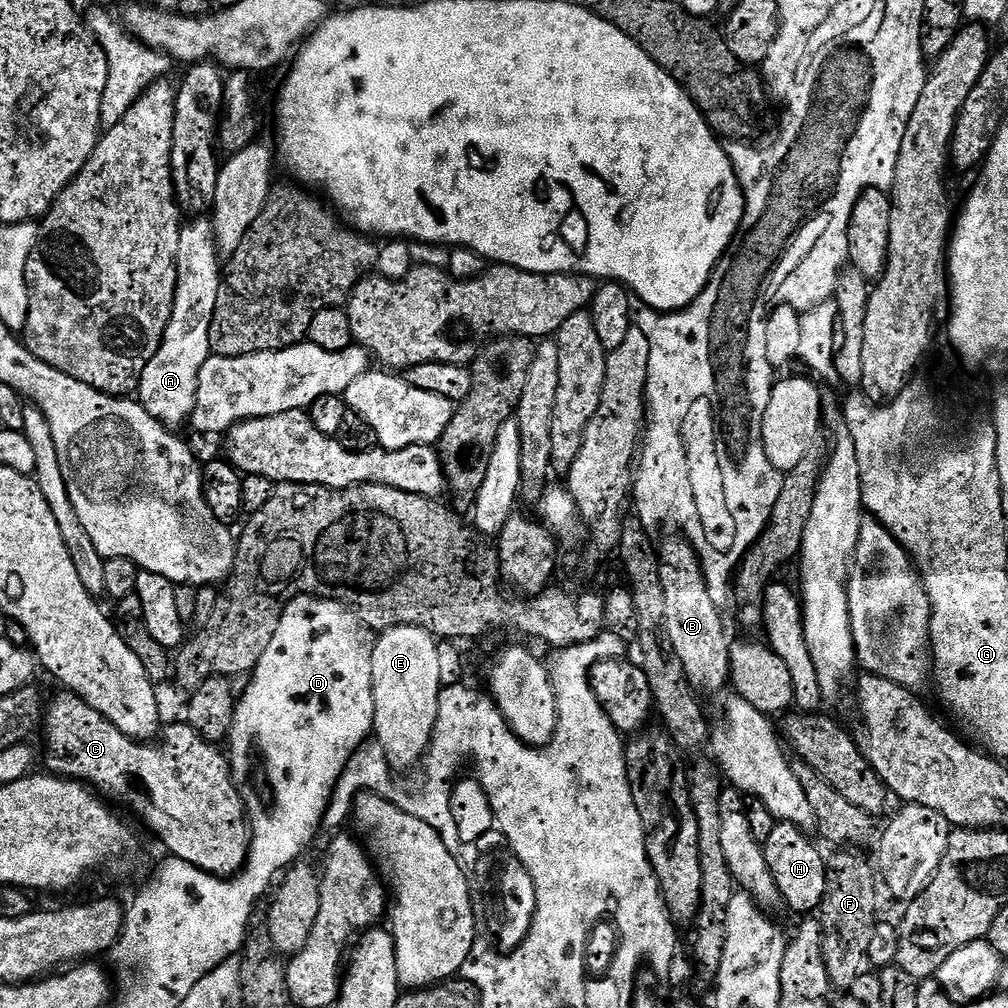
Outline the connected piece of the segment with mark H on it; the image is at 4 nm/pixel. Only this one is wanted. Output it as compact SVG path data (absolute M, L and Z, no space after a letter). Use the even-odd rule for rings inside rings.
M779 821L770 836L763 842L766 864L778 883L784 904L787 908L800 913L798 914L800 916L819 909L826 888L825 855L820 854L817 846L807 836L809 835L803 829L792 823Z

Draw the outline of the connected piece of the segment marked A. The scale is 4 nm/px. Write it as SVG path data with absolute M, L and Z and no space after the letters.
M192 218L180 229L178 242L178 282L174 294L174 310L170 314L170 322L166 326L166 334L158 346L158 354L150 358L146 370L142 370L142 378L138 389L138 402L166 428L180 430L192 419L192 411L196 405L198 390L198 374L209 356L213 355L210 346L210 326L218 306L218 290L222 279L222 253L216 247L216 227L208 218Z

